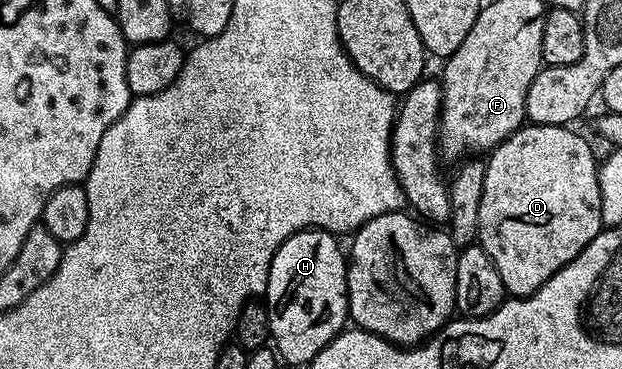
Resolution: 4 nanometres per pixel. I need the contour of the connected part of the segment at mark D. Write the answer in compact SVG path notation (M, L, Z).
M526 124L505 140L502 145L497 146L488 154L485 161L485 178L483 179L483 199L479 203L479 231L477 232L477 241L481 248L487 251L487 255L492 259L495 271L499 271L499 279L503 279L503 287L510 298L529 297L547 279L551 279L567 263L571 263L595 239L595 235L601 232L601 192L599 191L599 179L597 170L599 168L598 158L593 158L593 149L577 133L572 133L572 128L563 125L535 125Z

